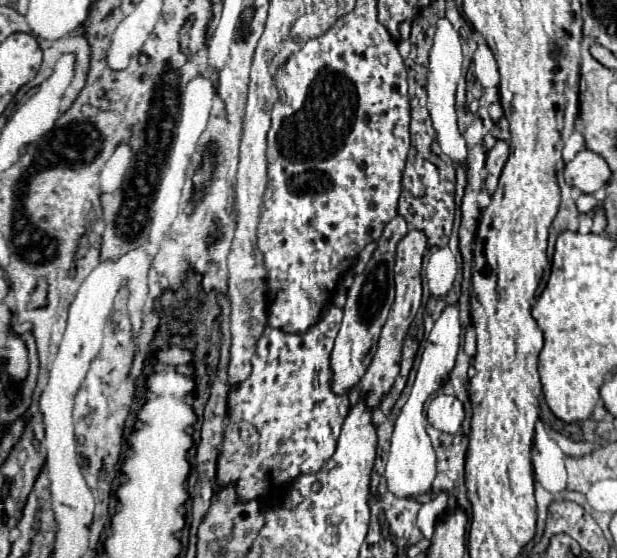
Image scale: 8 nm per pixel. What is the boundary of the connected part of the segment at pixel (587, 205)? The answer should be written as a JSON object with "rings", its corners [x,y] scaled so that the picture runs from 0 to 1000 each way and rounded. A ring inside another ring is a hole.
{"rings":[[[943,348],[934,360],[940,382],[953,382],[968,367],[968,358],[959,348]]]}

